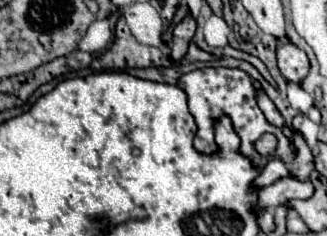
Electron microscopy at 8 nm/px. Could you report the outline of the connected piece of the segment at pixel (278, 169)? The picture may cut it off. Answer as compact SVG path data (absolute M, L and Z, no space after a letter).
M272 159L264 169L262 169L262 175L254 181L254 187L260 187L260 185L270 185L270 183L274 183L276 179L280 179L280 177L286 177L286 173L288 173L288 167L286 167L286 163L282 161L282 159Z

